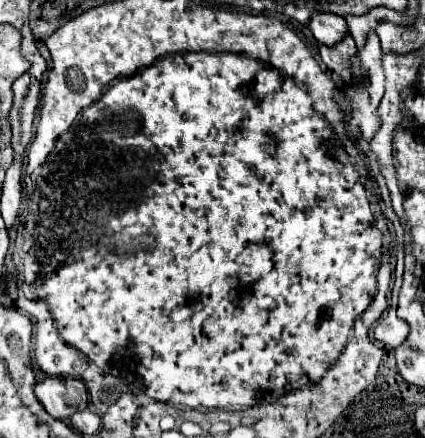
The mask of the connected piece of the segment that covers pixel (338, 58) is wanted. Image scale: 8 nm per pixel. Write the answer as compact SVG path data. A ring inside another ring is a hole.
M350 35L344 37L344 41L340 41L338 45L334 47L326 47L326 45L320 45L320 57L322 61L326 63L326 67L330 71L334 71L336 75L340 75L346 83L352 81L352 73L350 73L350 59L356 55L356 43Z

